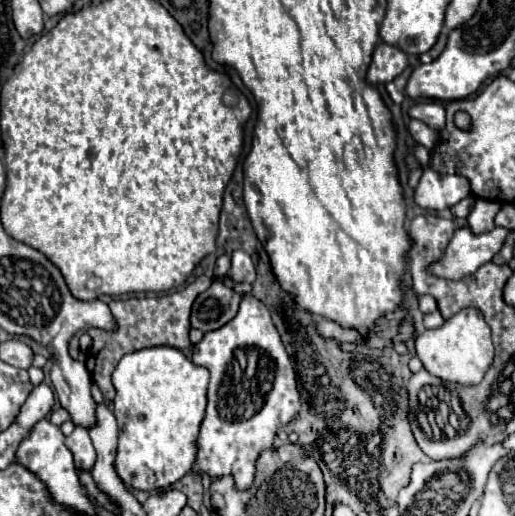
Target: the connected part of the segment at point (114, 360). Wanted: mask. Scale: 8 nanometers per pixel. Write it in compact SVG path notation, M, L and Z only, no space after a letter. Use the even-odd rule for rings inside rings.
M201 275L191 285L187 285L181 291L161 295L161 297L131 297L125 301L111 301L109 307L117 319L117 331L103 331L103 329L89 329L89 335L93 337L93 343L87 351L87 371L91 373L91 379L97 383L99 391L103 393L105 401L113 401L115 389L111 385L111 373L117 367L119 359L127 353L155 347L155 345L169 345L177 349L187 349L191 345L189 341L189 311L199 293L203 293L211 285L211 279Z

